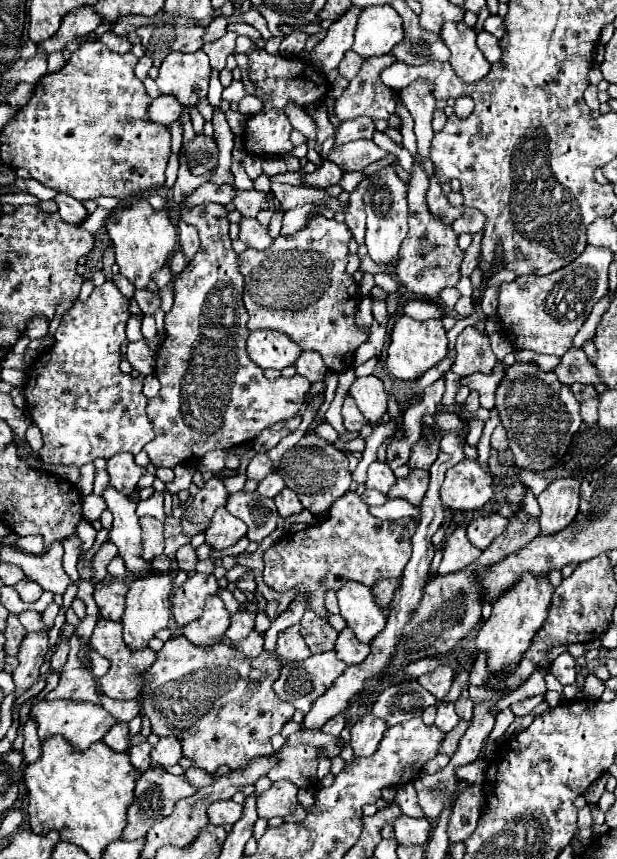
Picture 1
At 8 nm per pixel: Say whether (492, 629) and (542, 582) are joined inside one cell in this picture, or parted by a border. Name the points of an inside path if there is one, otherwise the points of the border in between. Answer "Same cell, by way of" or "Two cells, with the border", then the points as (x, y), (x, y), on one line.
Same cell, by way of (542, 597)

